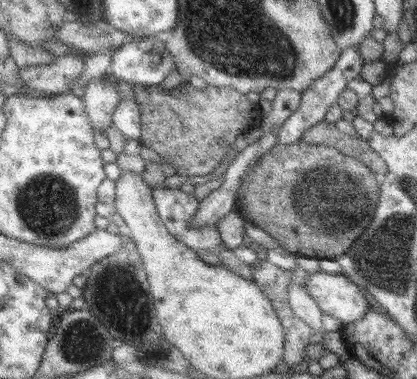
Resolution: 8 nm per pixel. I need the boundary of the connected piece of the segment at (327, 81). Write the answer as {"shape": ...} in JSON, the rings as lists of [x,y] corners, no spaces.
{"shape":[[[358,45],[346,49],[336,64],[328,71],[327,74],[316,79],[307,89],[302,91],[302,100],[299,107],[291,113],[291,115],[282,123],[283,126],[278,130],[280,139],[277,144],[292,144],[301,139],[303,132],[320,121],[325,120],[325,115],[329,111],[329,107],[337,103],[340,93],[347,89],[347,82],[355,79],[361,73],[363,60],[358,52]]]}

